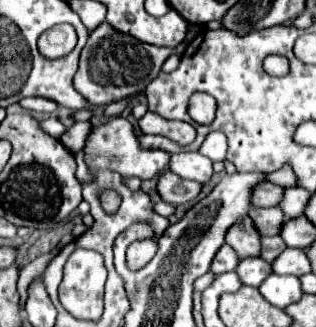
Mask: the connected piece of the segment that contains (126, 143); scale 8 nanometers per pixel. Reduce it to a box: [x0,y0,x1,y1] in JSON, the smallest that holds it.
[83,116,169,180]

